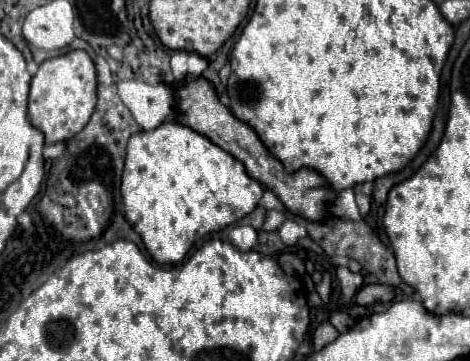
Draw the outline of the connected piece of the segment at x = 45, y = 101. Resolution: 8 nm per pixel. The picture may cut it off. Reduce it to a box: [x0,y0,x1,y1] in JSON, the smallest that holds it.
[28,50,96,144]

